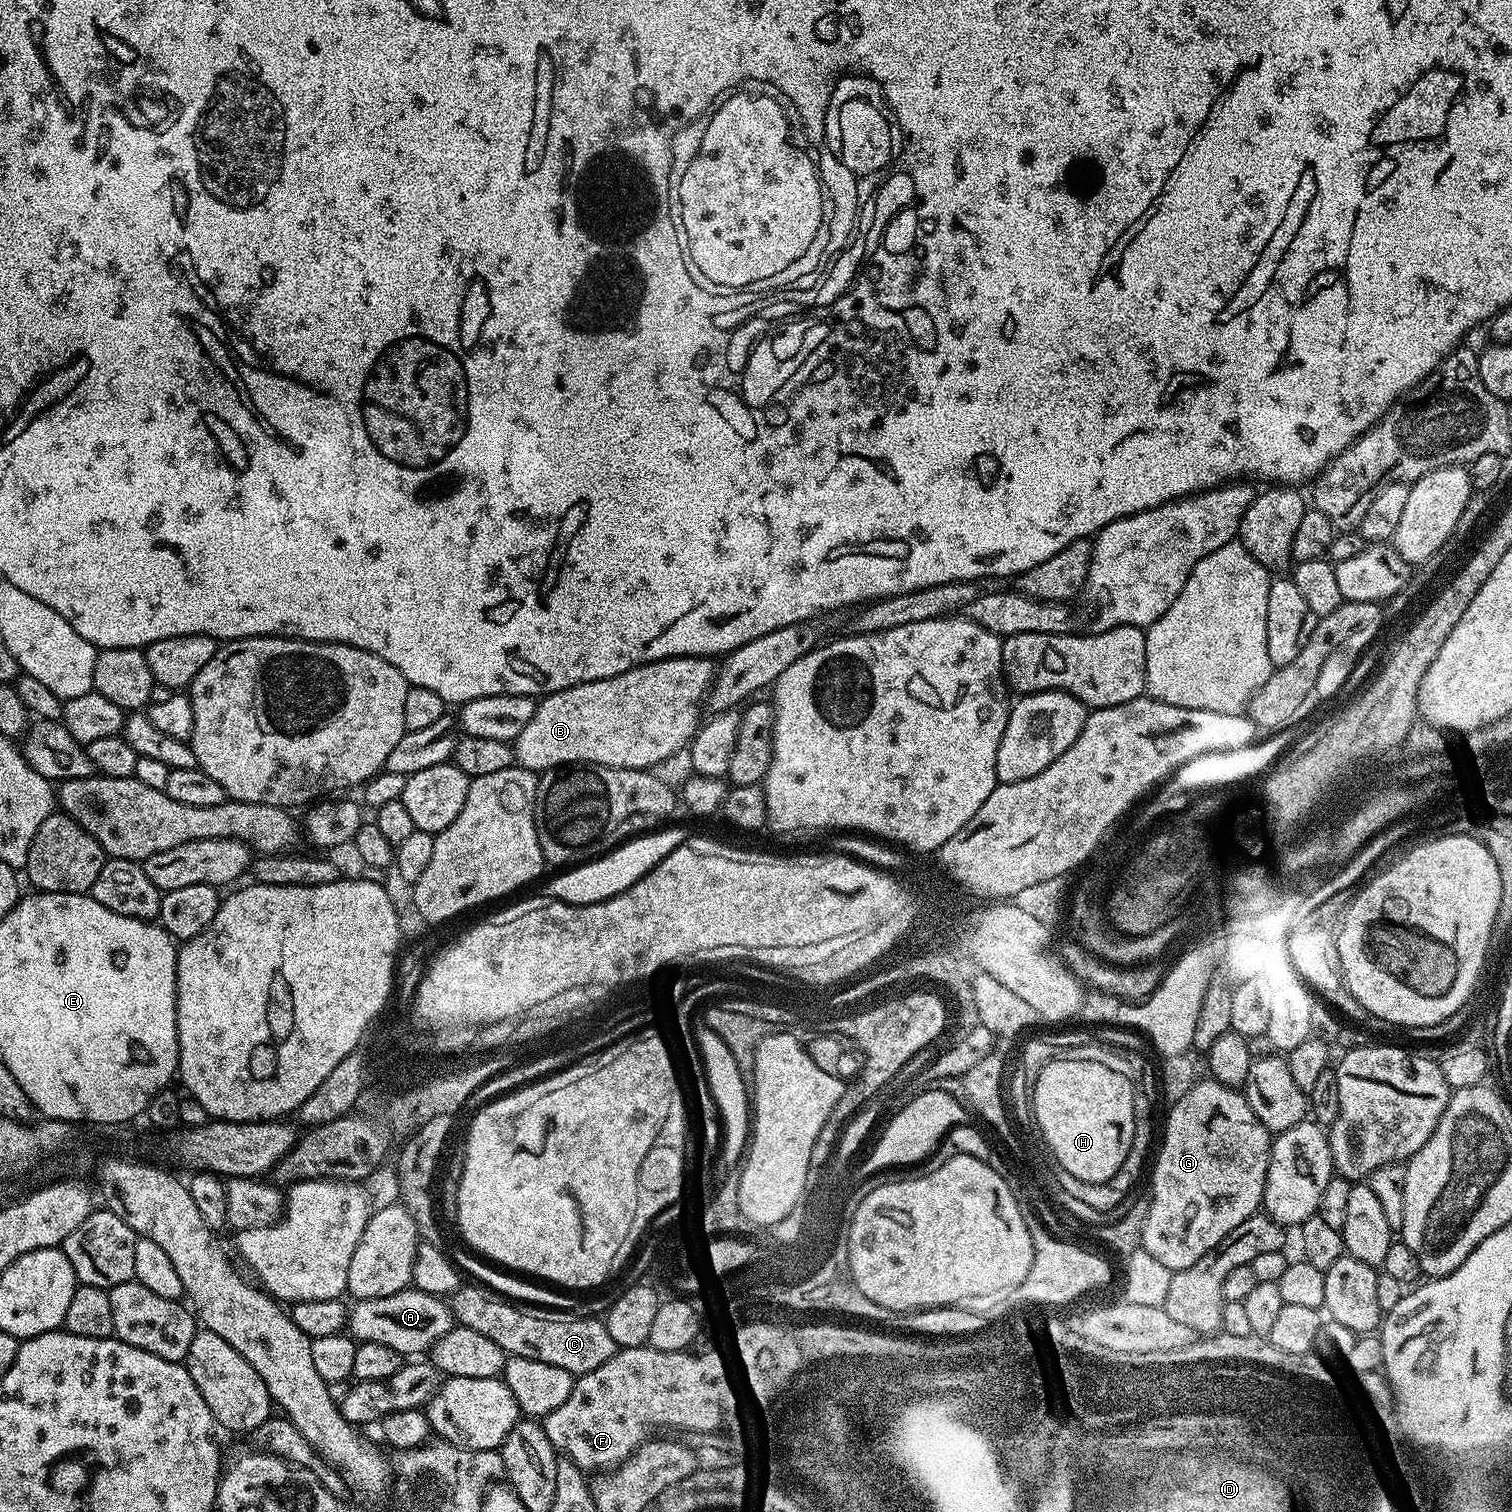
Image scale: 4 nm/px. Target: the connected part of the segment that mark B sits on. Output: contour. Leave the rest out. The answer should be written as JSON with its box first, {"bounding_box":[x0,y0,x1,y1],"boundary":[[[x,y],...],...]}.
{"bounding_box":[514,656,717,774],"boundary":[[[675,656],[626,670],[609,680],[586,682],[561,692],[551,692],[537,703],[534,718],[514,742],[514,760],[521,768],[543,774],[550,768],[601,764],[607,768],[655,769],[655,764],[685,751],[702,723],[700,707],[705,707],[717,665],[706,656]]]}

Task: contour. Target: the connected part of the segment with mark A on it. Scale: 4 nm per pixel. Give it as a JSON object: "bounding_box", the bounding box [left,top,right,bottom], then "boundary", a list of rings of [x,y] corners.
{"bounding_box":[346,1286,453,1358],"boundary":[[[409,1286],[398,1294],[355,1301],[348,1308],[346,1332],[359,1343],[378,1342],[400,1353],[401,1357],[412,1358],[415,1352],[427,1353],[432,1344],[453,1327],[451,1307],[441,1297],[419,1292],[416,1287]]]}

